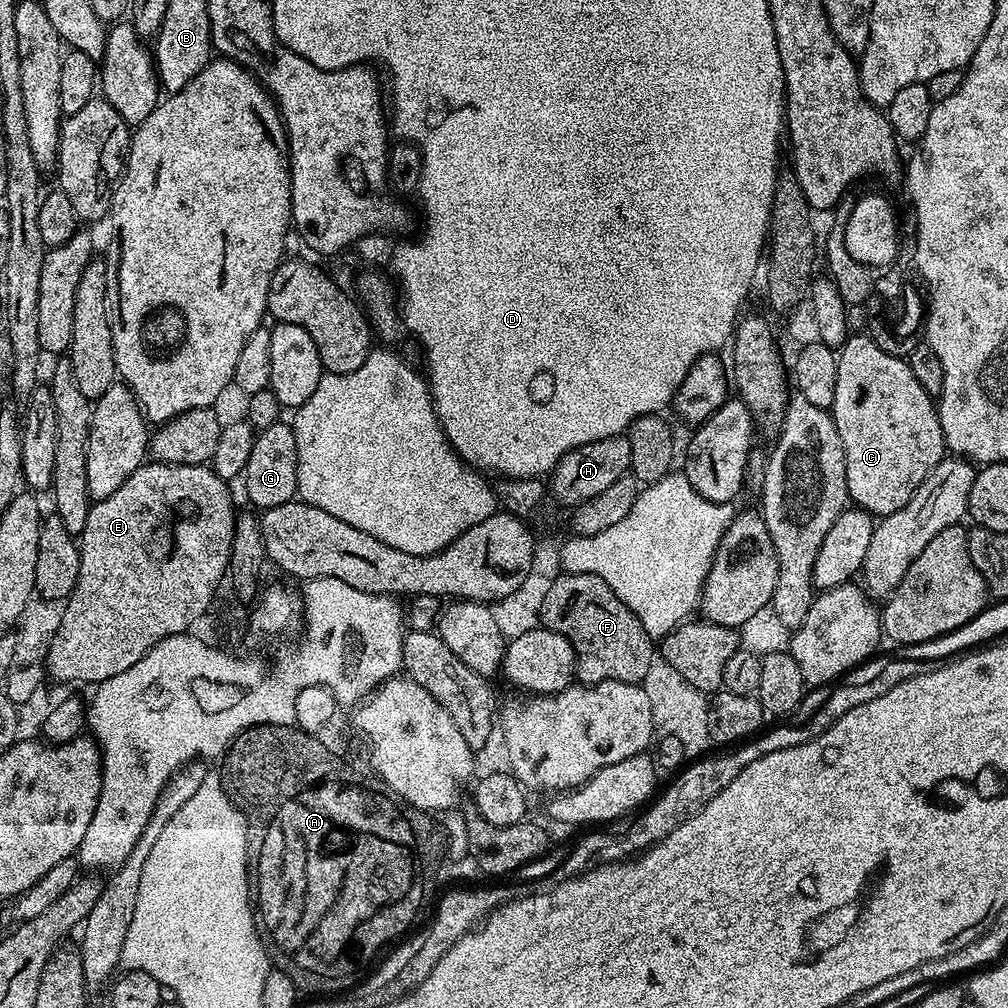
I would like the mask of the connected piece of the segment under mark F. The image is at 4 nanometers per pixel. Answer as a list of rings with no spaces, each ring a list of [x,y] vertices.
[[[594,573],[560,574],[553,580],[542,602],[539,623],[562,634],[574,646],[576,655],[575,679],[581,685],[601,684],[617,680],[627,684],[640,684],[646,670],[654,663],[653,637],[646,634],[642,622]]]

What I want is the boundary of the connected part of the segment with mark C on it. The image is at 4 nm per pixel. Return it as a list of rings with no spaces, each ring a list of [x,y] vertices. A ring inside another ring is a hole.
[[[852,334],[838,348],[836,357],[838,362],[838,382],[834,386],[834,402],[831,406],[832,420],[836,423],[838,434],[842,438],[842,450],[846,458],[846,482],[848,483],[848,498],[855,507],[864,509],[865,512],[871,512],[873,517],[881,518],[894,514],[900,507],[906,506],[911,496],[920,487],[923,480],[931,474],[936,466],[946,456],[944,447],[944,435],[942,434],[942,426],[940,425],[940,413],[937,405],[934,403],[933,397],[926,394],[926,390],[922,390],[922,385],[918,382],[918,378],[914,378],[914,370],[910,370],[907,359],[903,356],[895,356],[894,354],[886,354],[886,350],[882,350],[872,341],[872,337],[867,334]]]

